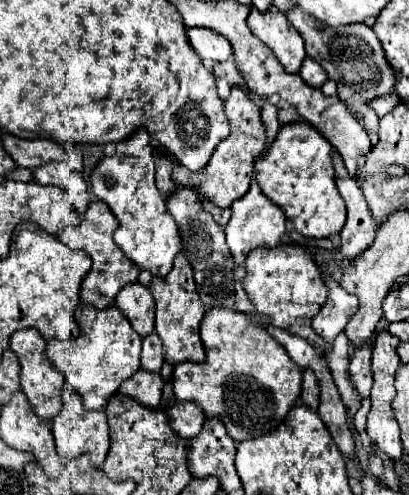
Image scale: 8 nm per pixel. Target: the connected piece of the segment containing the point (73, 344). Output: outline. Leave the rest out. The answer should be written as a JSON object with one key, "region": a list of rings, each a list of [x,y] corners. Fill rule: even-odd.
{"region":[[[80,304],[76,310],[76,320],[80,326],[80,336],[72,340],[48,340],[46,354],[64,374],[68,386],[82,396],[86,408],[100,410],[106,406],[108,398],[118,392],[122,380],[140,368],[142,336],[138,336],[124,312],[116,306],[98,310],[90,304]]]}

